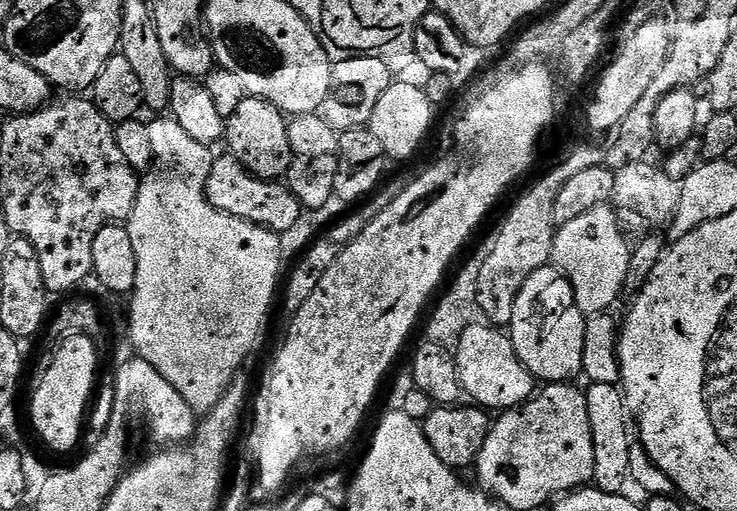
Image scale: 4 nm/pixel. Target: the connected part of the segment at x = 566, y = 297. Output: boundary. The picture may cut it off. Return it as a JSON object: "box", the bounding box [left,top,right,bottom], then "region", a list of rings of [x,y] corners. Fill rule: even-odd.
{"box":[510,266,586,384],"region":[[[555,266],[534,270],[514,302],[510,325],[512,345],[520,361],[537,381],[562,384],[575,381],[583,373],[583,347],[586,314],[576,304],[576,295],[568,277]]]}

